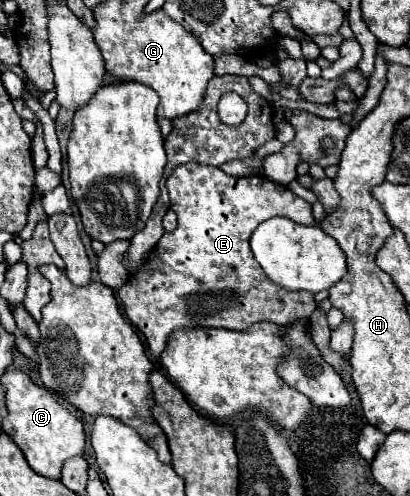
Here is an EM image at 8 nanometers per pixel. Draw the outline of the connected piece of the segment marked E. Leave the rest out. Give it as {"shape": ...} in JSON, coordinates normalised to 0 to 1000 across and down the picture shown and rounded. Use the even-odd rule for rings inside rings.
{"shape":[[[439,331],[405,363],[420,423],[434,435],[434,460],[405,468],[376,508],[351,528],[346,544],[322,552],[312,569],[288,585],[288,601],[302,609],[302,629],[317,649],[356,677],[361,702],[376,722],[385,722],[410,694],[410,681],[444,661],[551,661],[551,665],[605,665],[624,649],[663,649],[678,657],[702,657],[727,645],[751,645],[771,625],[771,605],[746,589],[707,589],[668,577],[634,532],[620,524],[610,504],[610,472],[649,440],[693,435],[727,452],[771,452],[761,419],[746,403],[722,395],[702,375],[673,371],[644,351],[615,351],[595,359],[571,359],[522,335],[498,331]]]}

